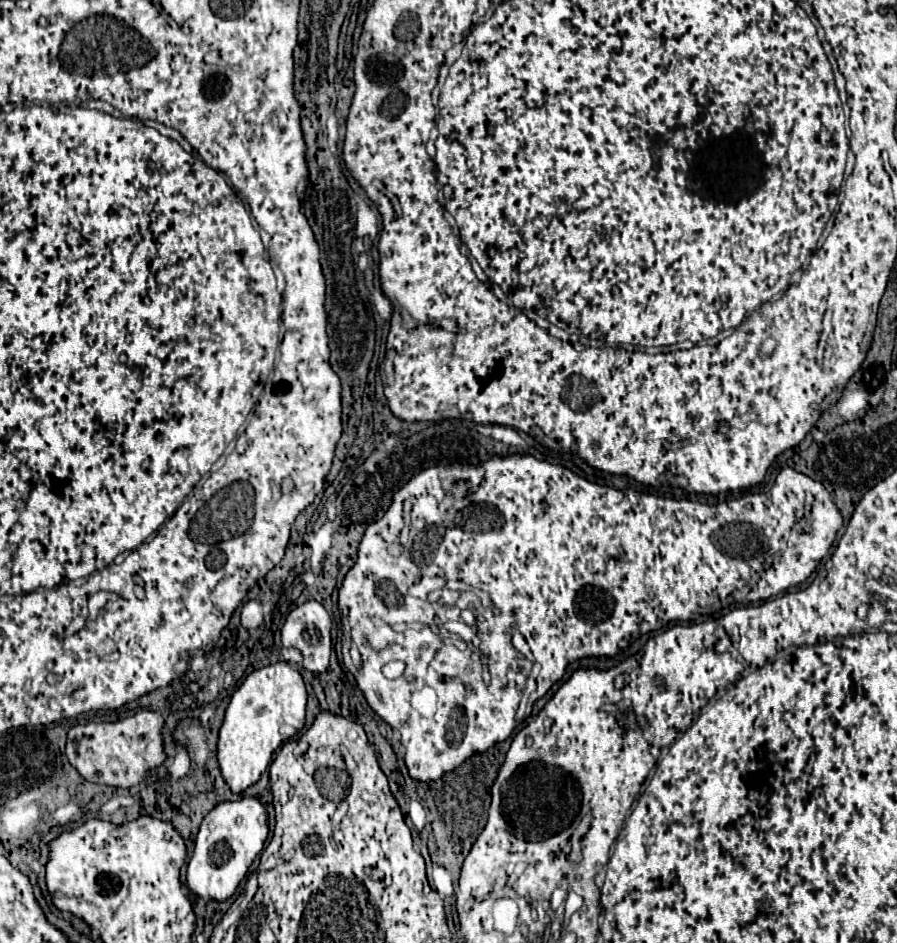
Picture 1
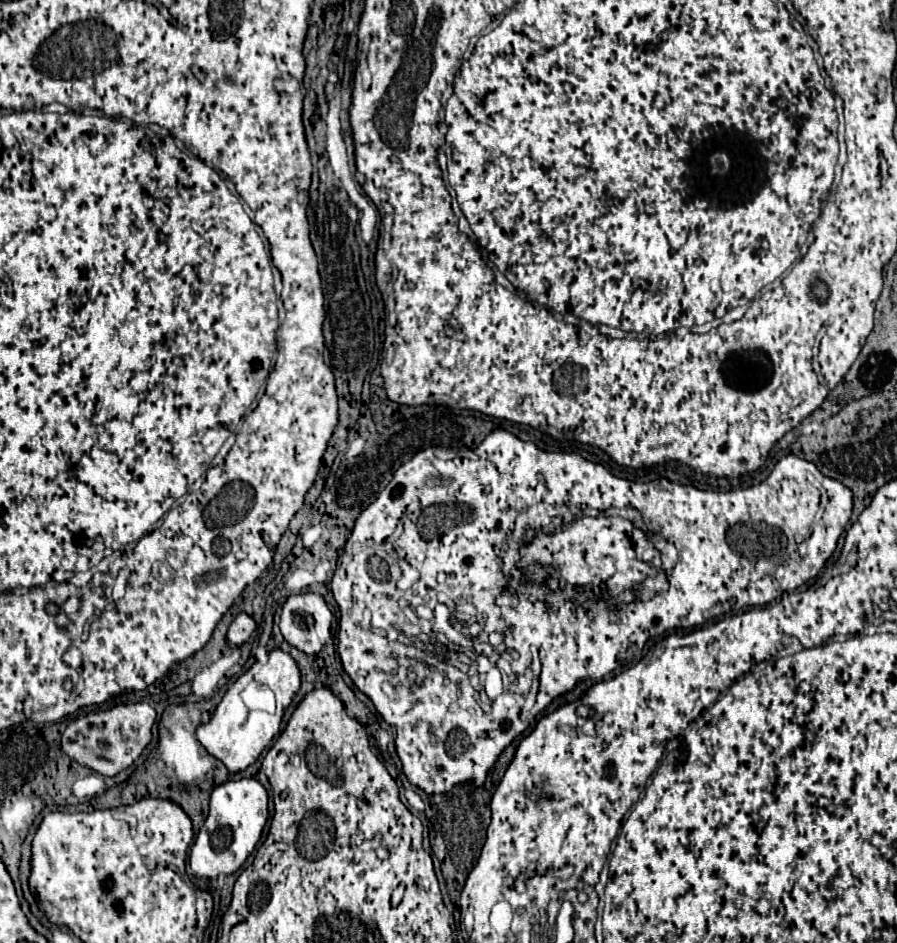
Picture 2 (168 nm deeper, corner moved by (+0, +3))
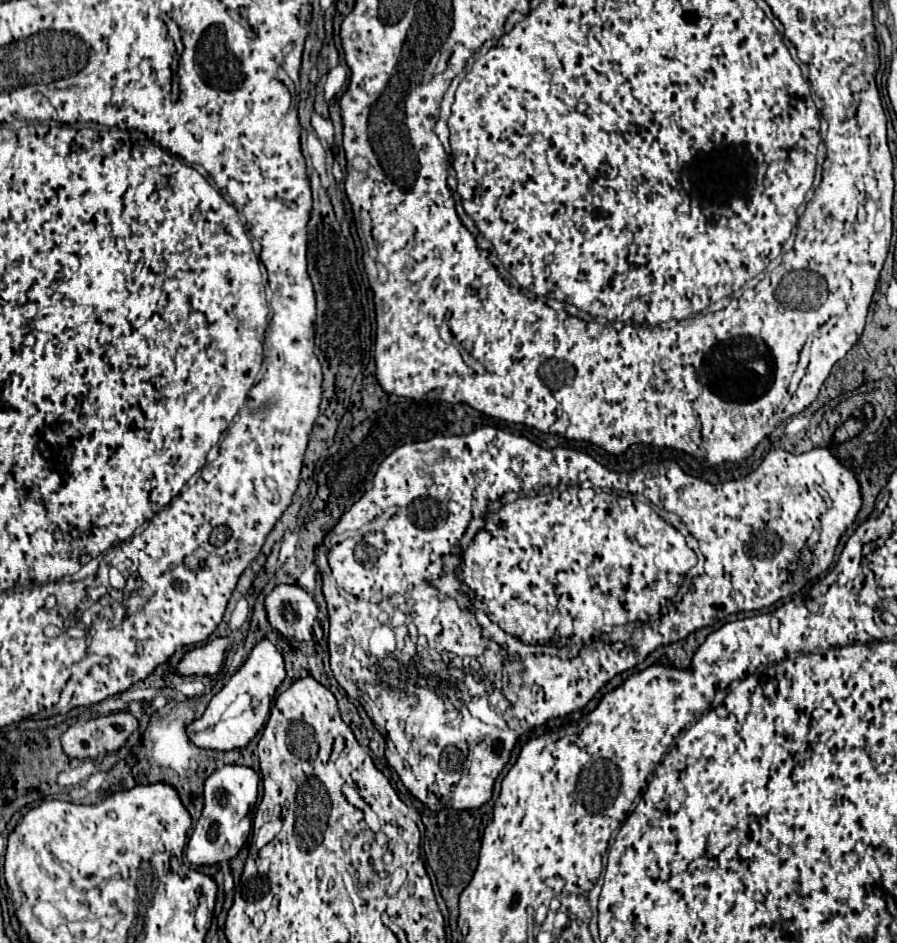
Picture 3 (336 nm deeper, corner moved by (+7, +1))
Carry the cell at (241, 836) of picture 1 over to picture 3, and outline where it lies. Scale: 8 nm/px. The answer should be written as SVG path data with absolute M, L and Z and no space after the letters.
M225 765L217 769L205 781L205 807L203 813L193 829L193 835L187 843L187 861L195 867L203 865L217 865L231 861L239 849L245 845L251 823L253 823L253 809L257 803L257 785L259 777L253 769L241 765Z

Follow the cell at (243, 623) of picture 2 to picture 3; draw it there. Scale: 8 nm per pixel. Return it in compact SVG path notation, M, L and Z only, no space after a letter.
M217 637L203 647L195 647L193 651L185 653L181 663L177 665L177 673L181 675L213 675L219 671L225 653L231 649L229 637Z

